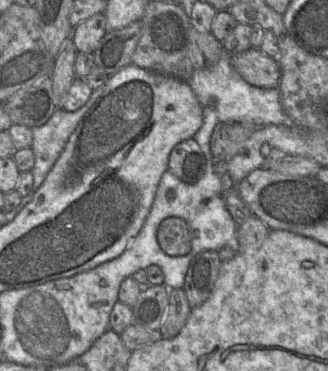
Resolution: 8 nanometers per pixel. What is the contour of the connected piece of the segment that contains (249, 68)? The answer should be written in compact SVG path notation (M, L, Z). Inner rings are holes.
M251 47L233 54L231 61L239 75L250 85L265 89L278 88L281 67L277 59Z

